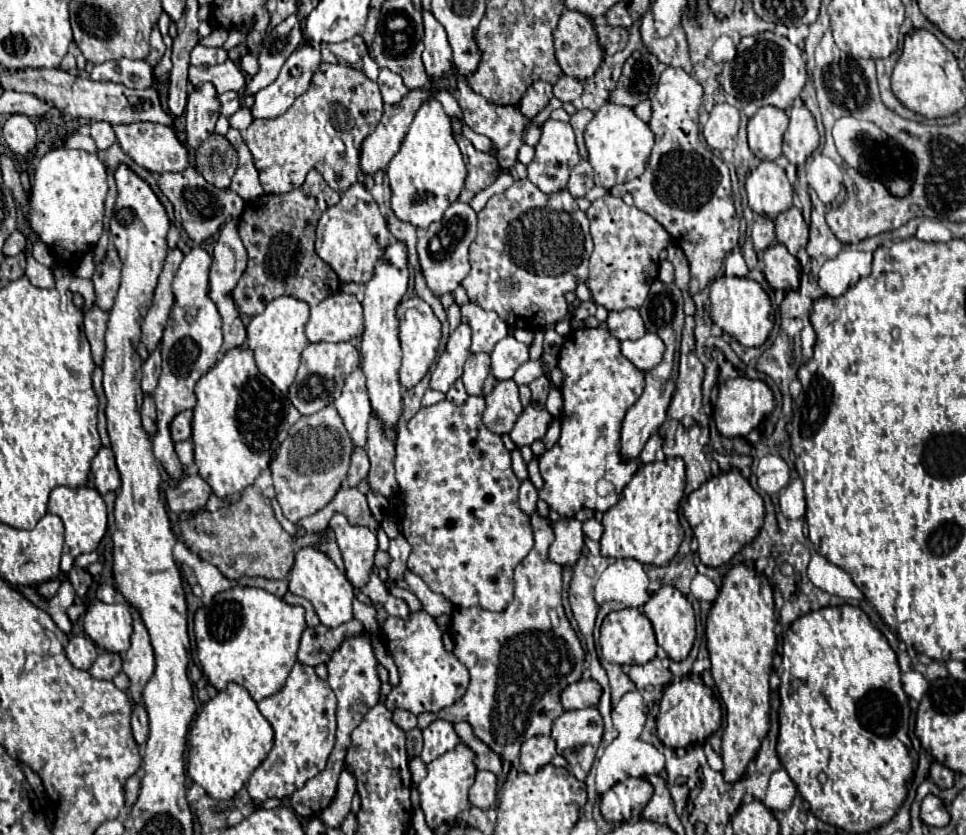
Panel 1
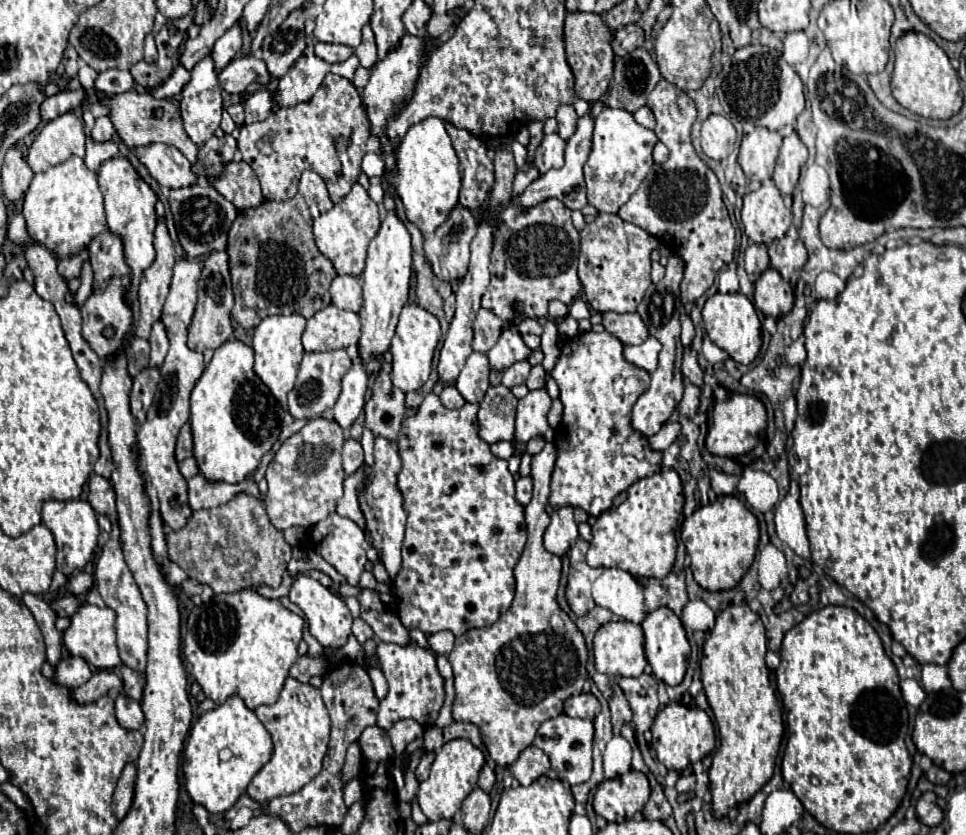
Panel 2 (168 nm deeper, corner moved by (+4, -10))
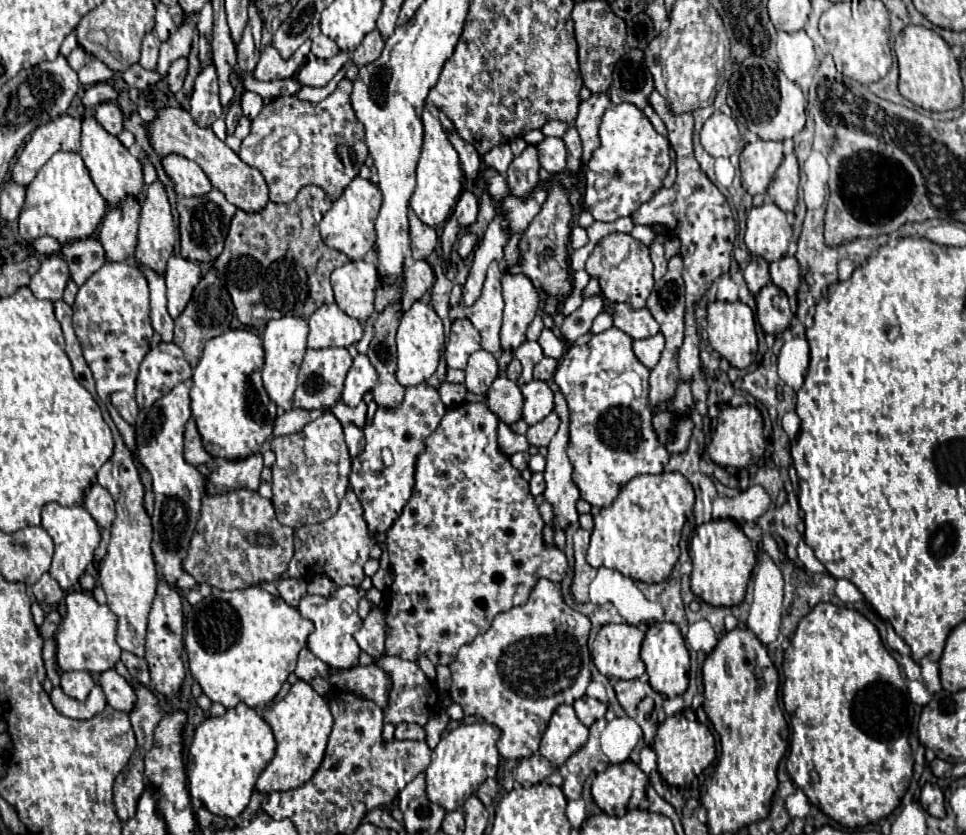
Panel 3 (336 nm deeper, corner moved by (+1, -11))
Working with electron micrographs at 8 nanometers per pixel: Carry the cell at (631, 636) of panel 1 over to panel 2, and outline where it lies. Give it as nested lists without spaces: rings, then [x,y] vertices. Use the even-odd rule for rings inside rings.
[[[617,621],[603,625],[593,639],[593,661],[599,673],[609,677],[639,677],[647,667],[645,651],[643,651],[643,629],[641,625],[629,621]]]

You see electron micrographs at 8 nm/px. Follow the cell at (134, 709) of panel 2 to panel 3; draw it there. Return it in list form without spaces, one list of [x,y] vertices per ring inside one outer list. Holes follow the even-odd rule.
[[[106,670],[100,676],[98,684],[102,686],[106,700],[112,708],[128,714],[128,710],[136,706],[136,692],[132,690],[132,686],[128,686],[128,682],[116,670]]]

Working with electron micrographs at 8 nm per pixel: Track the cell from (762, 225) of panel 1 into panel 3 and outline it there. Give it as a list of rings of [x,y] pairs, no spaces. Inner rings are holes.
[[[752,258],[744,270],[744,280],[746,280],[750,292],[758,294],[760,288],[764,288],[770,282],[768,262],[764,262],[764,258]]]

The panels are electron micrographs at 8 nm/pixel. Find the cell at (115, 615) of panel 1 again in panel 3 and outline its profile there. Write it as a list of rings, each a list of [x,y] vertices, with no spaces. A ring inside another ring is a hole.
[[[72,592],[66,596],[66,614],[56,632],[56,664],[66,670],[88,670],[102,674],[120,662],[120,646],[116,644],[116,614],[108,606],[98,604],[90,594]]]

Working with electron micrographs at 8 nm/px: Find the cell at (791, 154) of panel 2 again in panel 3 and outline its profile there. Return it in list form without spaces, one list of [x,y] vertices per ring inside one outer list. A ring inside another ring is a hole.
[[[790,152],[784,156],[780,170],[776,170],[776,178],[772,180],[772,186],[768,186],[768,194],[772,202],[780,206],[784,212],[792,212],[798,200],[799,182],[799,163],[796,160],[796,154]]]

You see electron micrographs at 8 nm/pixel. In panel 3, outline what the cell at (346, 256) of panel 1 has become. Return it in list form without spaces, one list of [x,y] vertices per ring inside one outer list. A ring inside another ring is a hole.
[[[356,176],[348,184],[344,194],[324,214],[324,218],[320,222],[320,236],[324,238],[324,242],[328,246],[344,252],[350,260],[364,258],[374,248],[374,240],[376,240],[374,222],[376,222],[376,214],[380,210],[380,202],[382,202],[382,194],[378,190],[378,186],[372,184],[370,180]]]

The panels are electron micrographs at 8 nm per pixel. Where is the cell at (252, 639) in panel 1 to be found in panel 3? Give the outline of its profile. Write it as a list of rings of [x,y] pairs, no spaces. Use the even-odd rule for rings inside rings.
[[[260,586],[230,592],[218,590],[212,596],[202,598],[186,618],[184,646],[188,652],[190,672],[212,702],[226,708],[234,708],[238,702],[244,702],[250,708],[264,708],[276,698],[286,678],[294,672],[298,652],[306,646],[306,638],[312,630],[314,624],[302,618],[296,608],[288,606],[282,598],[274,598]]]

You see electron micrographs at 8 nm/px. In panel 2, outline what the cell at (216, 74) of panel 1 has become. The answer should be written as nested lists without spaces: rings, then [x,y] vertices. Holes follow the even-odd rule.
[[[253,55],[235,57],[223,71],[219,71],[219,85],[229,95],[241,95],[245,87],[255,81],[261,87],[267,87],[273,83],[273,77],[267,71],[265,61]]]

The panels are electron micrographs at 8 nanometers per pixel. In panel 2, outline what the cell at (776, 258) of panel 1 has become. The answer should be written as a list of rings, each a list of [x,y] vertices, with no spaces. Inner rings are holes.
[[[767,269],[755,283],[755,307],[775,319],[793,309],[793,289],[775,269]]]

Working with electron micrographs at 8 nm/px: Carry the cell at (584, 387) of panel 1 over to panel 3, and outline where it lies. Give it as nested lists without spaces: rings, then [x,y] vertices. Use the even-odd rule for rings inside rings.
[[[608,328],[592,336],[588,344],[572,344],[554,374],[554,382],[570,408],[568,458],[574,468],[572,482],[576,482],[580,498],[596,508],[610,506],[634,478],[630,474],[606,476],[602,462],[618,472],[660,472],[670,458],[652,428],[652,412],[648,408],[650,370],[634,356],[632,342],[626,332]]]

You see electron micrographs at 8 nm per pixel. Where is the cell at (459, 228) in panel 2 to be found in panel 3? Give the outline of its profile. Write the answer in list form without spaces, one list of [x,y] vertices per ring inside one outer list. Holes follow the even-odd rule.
[[[466,190],[460,194],[460,200],[456,202],[456,208],[454,208],[454,214],[456,214],[456,220],[458,224],[464,228],[464,226],[470,226],[476,222],[476,216],[478,216],[478,200],[476,200],[476,194]]]

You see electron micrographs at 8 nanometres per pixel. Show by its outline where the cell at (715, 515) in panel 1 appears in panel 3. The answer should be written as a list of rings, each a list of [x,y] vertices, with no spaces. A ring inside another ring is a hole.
[[[710,520],[696,526],[690,536],[688,552],[694,564],[690,588],[698,598],[714,606],[732,606],[744,600],[746,586],[756,564],[756,546],[734,520]]]

